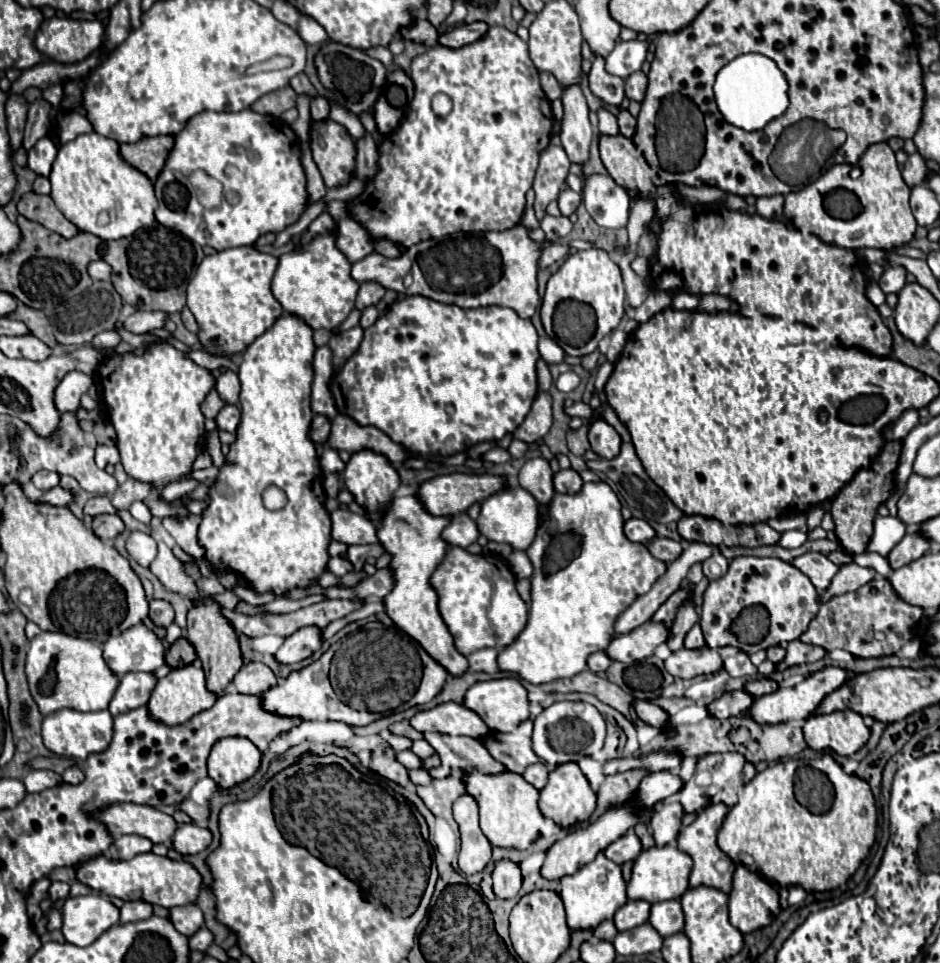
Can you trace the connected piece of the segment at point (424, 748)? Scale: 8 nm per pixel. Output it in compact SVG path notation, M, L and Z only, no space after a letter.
M416 740L414 746L412 746L412 752L418 756L418 758L428 758L434 754L434 748L426 742L426 740Z

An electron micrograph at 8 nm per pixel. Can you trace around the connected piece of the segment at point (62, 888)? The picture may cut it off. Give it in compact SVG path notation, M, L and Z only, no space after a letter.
M52 882L50 886L50 898L52 900L64 900L70 892L70 884L68 882Z

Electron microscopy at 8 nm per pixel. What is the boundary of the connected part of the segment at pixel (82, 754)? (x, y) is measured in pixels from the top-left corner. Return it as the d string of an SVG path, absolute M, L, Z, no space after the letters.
M58 710L58 714L48 714L42 724L42 738L50 752L66 758L86 760L90 754L98 754L110 746L112 738L112 714L108 710L82 714L78 710Z

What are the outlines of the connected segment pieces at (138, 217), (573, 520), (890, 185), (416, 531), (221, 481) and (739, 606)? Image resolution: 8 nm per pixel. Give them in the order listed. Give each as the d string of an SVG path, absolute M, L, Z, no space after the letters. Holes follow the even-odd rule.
M96 132L80 134L72 142L58 150L48 176L52 184L52 200L58 210L82 232L90 232L102 240L120 240L134 234L138 228L146 228L154 222L154 210L158 200L154 196L152 182L126 164L118 154L118 142L100 136ZM98 214L108 214L108 224L98 224Z
M586 482L582 486L582 492L576 496L562 494L560 516L554 514L554 518L560 518L560 524L558 520L550 518L550 506L544 508L544 512L546 512L546 522L538 530L534 544L526 550L528 558L534 564L528 624L520 632L516 642L506 646L498 656L498 668L502 672L518 674L530 684L546 684L558 678L570 678L586 670L586 658L598 650L606 650L606 646L614 638L616 618L638 596L646 594L652 588L652 584L666 572L666 564L654 558L644 544L630 542L624 536L622 530L624 518L620 514L620 500L612 492L612 488L604 482L598 484Z
M878 142L866 150L866 154L858 162L858 168L862 170L862 174L856 180L852 180L850 178L852 166L836 164L810 186L806 186L798 192L786 194L784 196L786 198L784 214L786 214L788 222L794 228L798 228L802 234L814 234L826 244L834 244L834 246L848 248L848 250L856 250L856 248L890 250L894 246L908 244L916 232L916 220L914 220L910 204L908 204L910 188L902 180L894 152L890 150L890 146L886 142ZM834 188L852 190L862 204L862 214L858 214L854 220L836 220L836 218L828 216L822 208L822 196Z
M394 496L390 510L378 520L378 538L386 552L394 556L390 562L390 568L394 570L394 590L384 598L388 616L398 628L412 636L448 672L448 676L462 676L468 672L468 660L454 648L452 634L438 612L438 596L428 582L446 554L442 530L448 522L450 518L428 514L416 496Z
M286 314L282 318L276 320L276 324L264 332L262 336L258 336L244 352L242 356L242 364L240 364L240 384L242 384L242 390L240 390L240 410L242 410L242 420L236 428L236 440L230 444L230 452L226 454L226 462L224 466L220 468L220 474L216 478L216 484L210 486L208 490L208 506L202 510L202 522L198 526L198 542L202 542L202 548L206 550L204 558L212 564L212 568L216 572L234 572L236 576L244 578L248 582L248 586L254 590L254 592L274 592L274 596L286 596L288 590L292 588L308 588L310 584L316 584L316 580L320 578L322 572L326 572L326 564L330 560L328 556L328 546L332 542L330 538L330 514L328 510L324 508L324 502L326 502L326 494L324 494L324 488L322 488L322 470L320 470L320 460L318 460L318 454L316 454L316 444L310 442L310 422L312 422L312 410L310 410L310 386L312 386L312 358L314 358L314 342L312 342L312 330L310 326L306 326L298 316L292 316L292 314ZM268 486L278 486L286 492L288 496L288 504L282 508L282 510L276 510L276 512L270 512L264 508L262 504L262 492L268 488Z
M738 556L730 562L728 574L720 580L712 580L704 592L704 604L700 610L700 626L710 648L730 646L734 644L748 656L766 650L770 646L778 646L782 642L792 642L800 638L800 634L808 628L810 620L818 612L818 592L814 590L810 578L806 578L798 568L778 558L756 558L756 556ZM762 604L770 610L770 630L768 635L758 642L749 645L738 642L734 634L730 634L730 622L744 610L745 606Z

